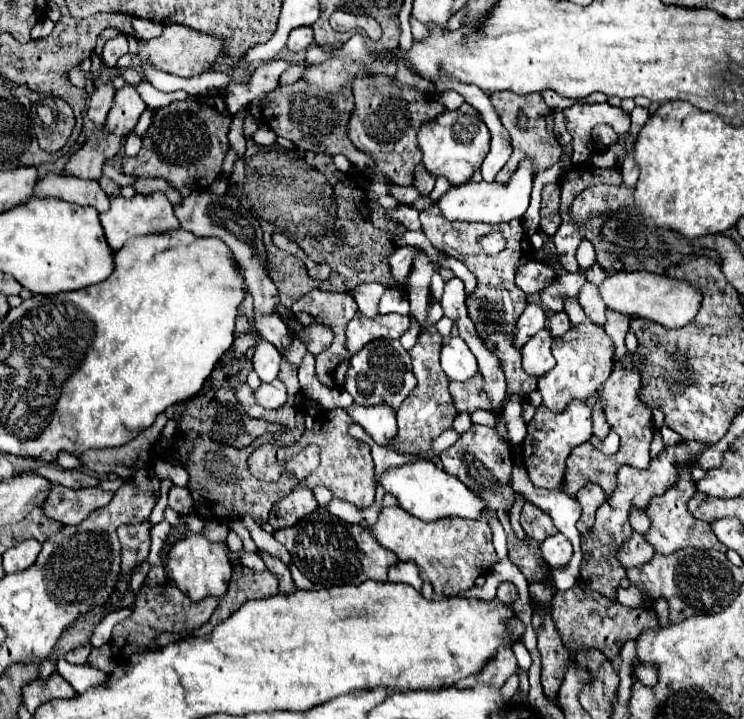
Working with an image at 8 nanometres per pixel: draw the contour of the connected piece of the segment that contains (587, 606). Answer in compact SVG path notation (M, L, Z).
M576 582L572 588L558 592L554 596L552 620L554 620L556 630L558 630L568 652L598 648L600 652L604 652L604 656L608 660L612 660L614 656L620 654L620 648L624 646L626 640L634 640L646 628L652 628L652 630L658 628L658 618L656 618L654 608L622 606L620 602L604 598L602 594L596 594L582 582Z

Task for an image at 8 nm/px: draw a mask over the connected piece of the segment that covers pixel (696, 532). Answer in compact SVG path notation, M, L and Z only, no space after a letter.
M684 468L680 470L680 480L668 488L662 496L656 496L652 498L652 504L648 504L646 508L646 514L652 522L650 530L644 534L646 540L656 548L656 552L660 554L672 554L676 550L682 550L682 548L704 548L704 550L720 550L720 552L728 552L728 548L714 536L714 532L710 530L710 524L708 522L700 522L696 518L692 518L686 510L686 500L692 498L692 494L696 492L696 484L694 480L690 478L690 472Z

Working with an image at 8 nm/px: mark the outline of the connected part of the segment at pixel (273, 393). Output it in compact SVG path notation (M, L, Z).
M278 378L272 384L262 384L254 394L256 394L258 404L264 408L280 408L288 398L286 386Z

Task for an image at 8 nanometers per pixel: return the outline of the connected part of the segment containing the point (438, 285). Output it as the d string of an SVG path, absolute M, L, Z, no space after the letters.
M433 262L433 266L435 270L430 283L430 294L434 300L440 300L444 294L444 280L439 274L440 266L435 262Z

